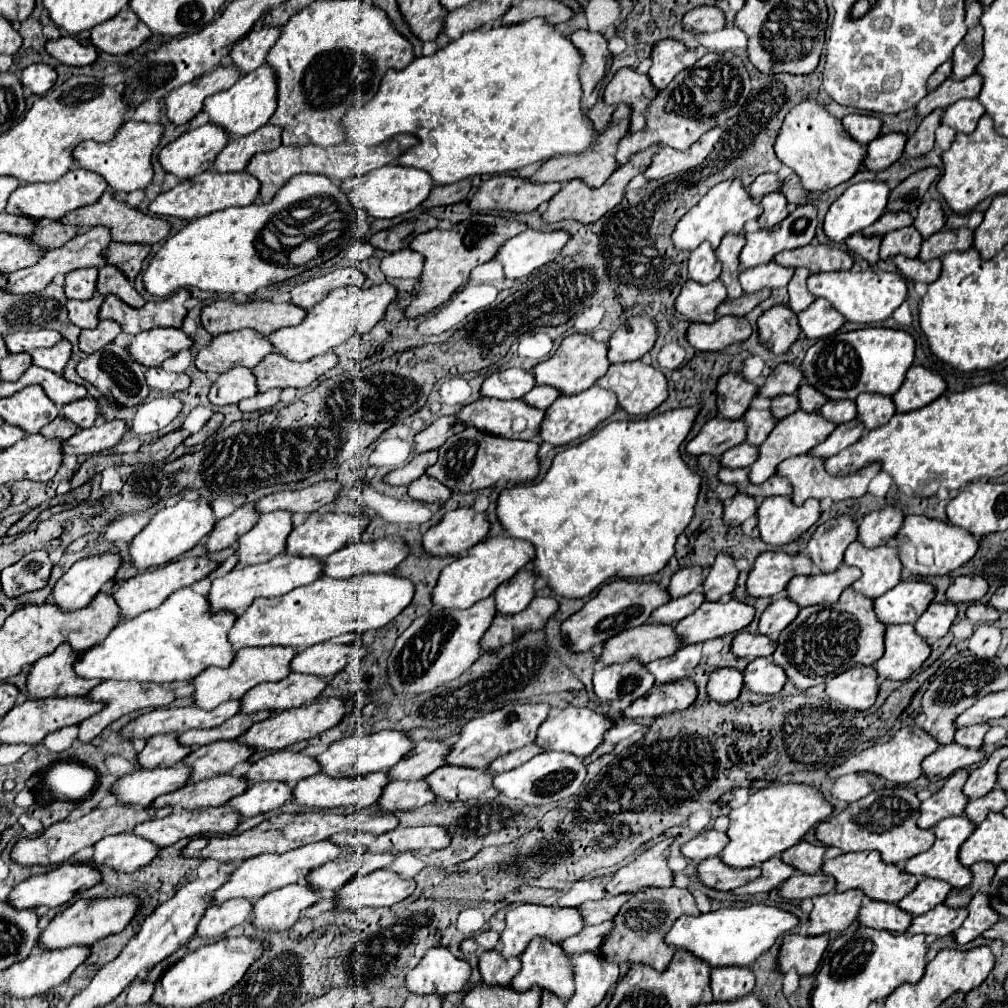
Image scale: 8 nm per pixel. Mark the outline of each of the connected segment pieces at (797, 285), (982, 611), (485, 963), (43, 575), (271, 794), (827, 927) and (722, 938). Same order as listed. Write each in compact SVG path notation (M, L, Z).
M796 268L790 284L788 284L788 294L790 294L790 302L788 306L798 314L802 310L806 310L812 302L814 302L814 296L808 292L806 288L806 278L810 276L810 272L806 268Z
M974 602L966 610L966 618L972 624L984 624L984 622L996 622L1000 618L1000 612L992 606L986 606L984 602Z
M500 950L482 952L478 968L486 984L510 984L512 976L520 972L520 956L504 958L500 956Z
M30 552L2 572L2 590L8 598L40 590L48 584L52 562L46 552Z
M262 782L246 788L244 794L234 796L228 806L238 812L242 818L252 818L264 812L270 812L292 798L292 790L282 782Z
M858 888L848 890L848 892L832 892L824 896L812 898L814 908L810 912L810 926L808 934L818 936L818 934L830 934L830 932L842 932L850 924L858 920L860 914L860 904L864 900L864 892Z
M768 904L750 906L730 906L700 916L680 916L672 930L666 934L666 942L692 952L694 956L706 960L710 966L752 966L784 932L792 930L800 920L782 908Z

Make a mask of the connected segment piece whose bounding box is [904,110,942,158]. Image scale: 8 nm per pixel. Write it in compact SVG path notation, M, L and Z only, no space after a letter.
M934 110L930 112L922 124L918 126L918 130L914 132L914 136L910 136L906 140L906 146L904 146L904 154L906 156L912 156L912 158L918 158L918 156L924 156L932 150L934 146L934 130L940 126L940 114L942 110Z

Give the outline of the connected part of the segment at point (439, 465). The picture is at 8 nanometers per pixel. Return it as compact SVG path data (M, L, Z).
M466 426L462 432L450 436L438 448L438 460L428 468L428 476L436 478L452 492L474 492L496 484L500 478L512 484L530 482L538 476L538 444L526 440L508 440L480 432L474 426Z

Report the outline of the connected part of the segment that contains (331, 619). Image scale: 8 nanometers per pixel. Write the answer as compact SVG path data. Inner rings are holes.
M362 574L346 580L320 576L312 584L300 586L284 596L256 598L236 616L228 640L236 650L244 646L292 646L302 650L346 632L382 628L412 602L412 596L412 582L394 574ZM254 640L262 640L262 644L254 644Z

